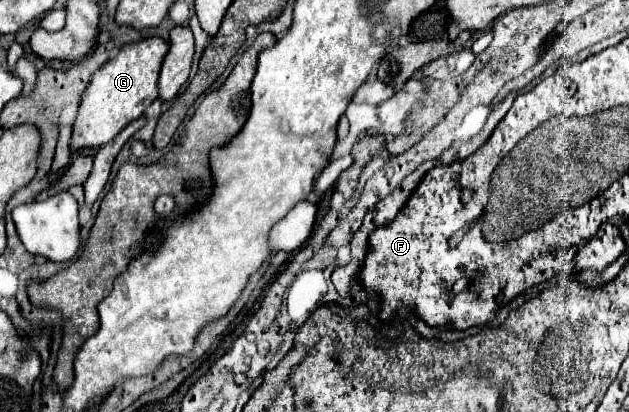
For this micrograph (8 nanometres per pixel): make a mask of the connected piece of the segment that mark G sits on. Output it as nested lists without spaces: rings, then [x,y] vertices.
[[[145,38],[135,44],[121,46],[119,54],[105,62],[87,86],[77,120],[73,124],[71,150],[77,148],[99,148],[111,142],[129,122],[137,120],[143,110],[157,98],[157,80],[163,58],[169,52],[169,44],[163,38]]]

